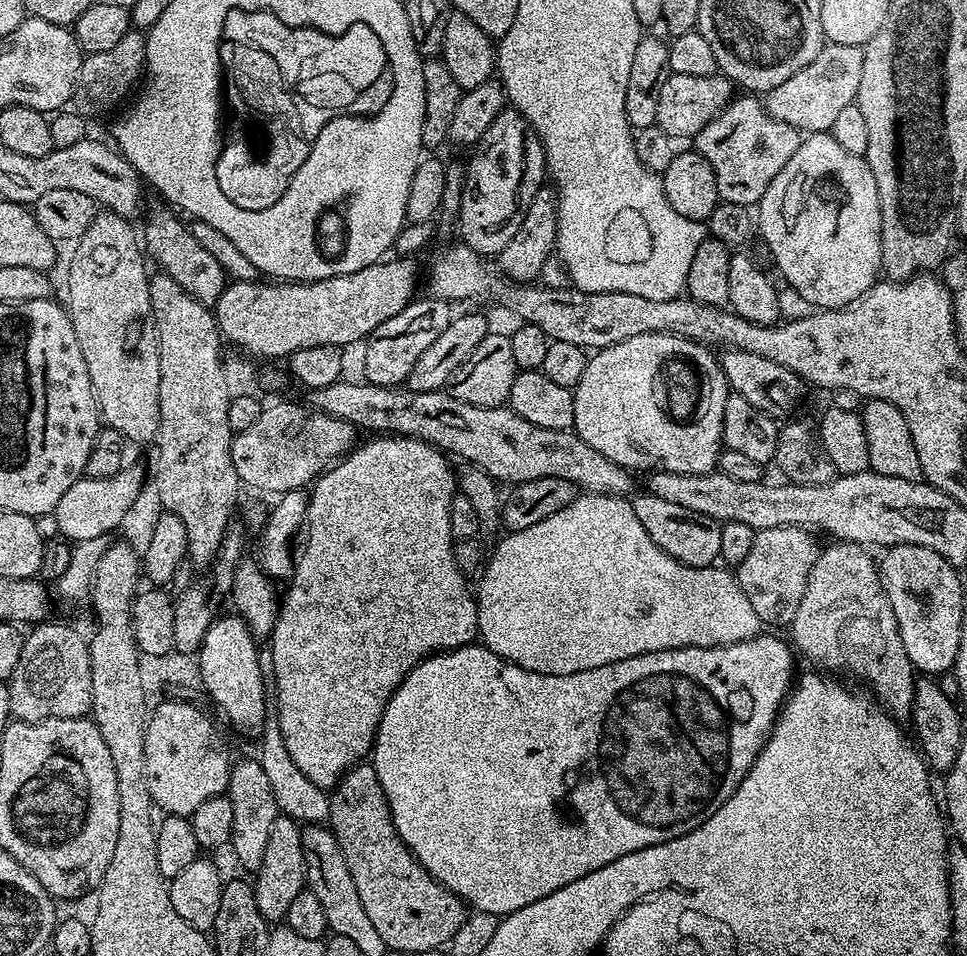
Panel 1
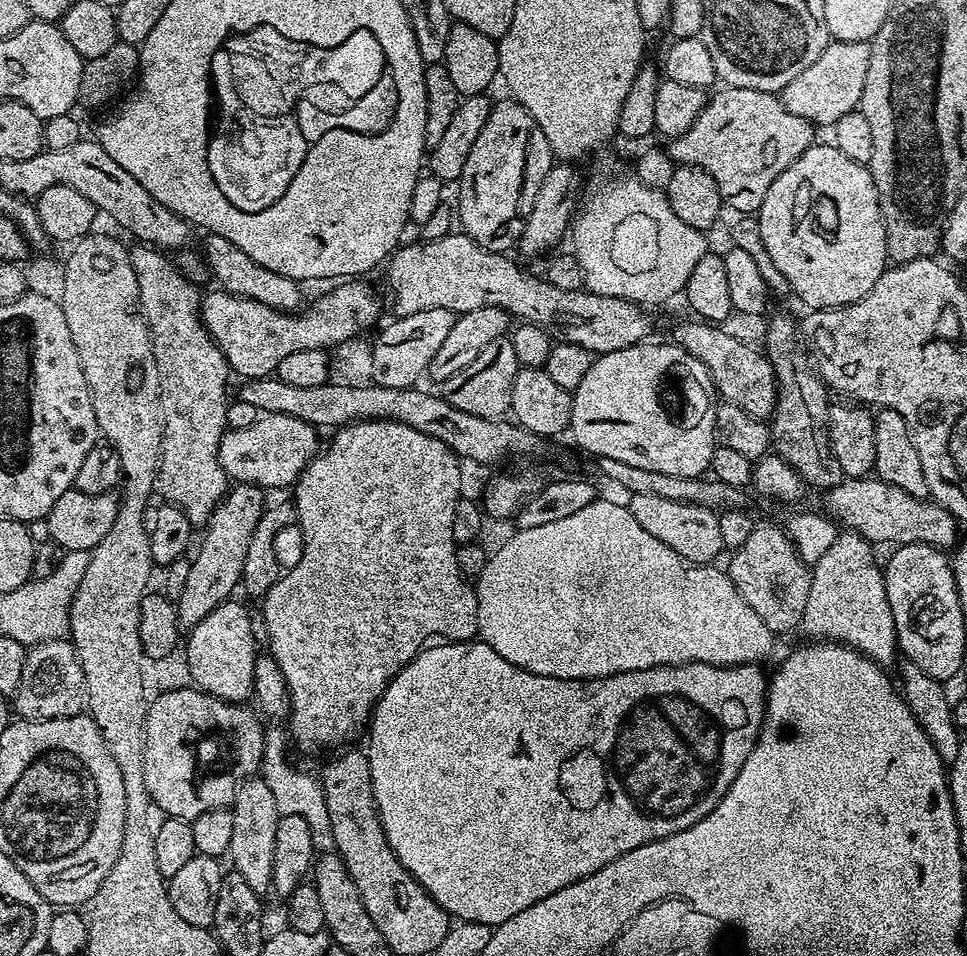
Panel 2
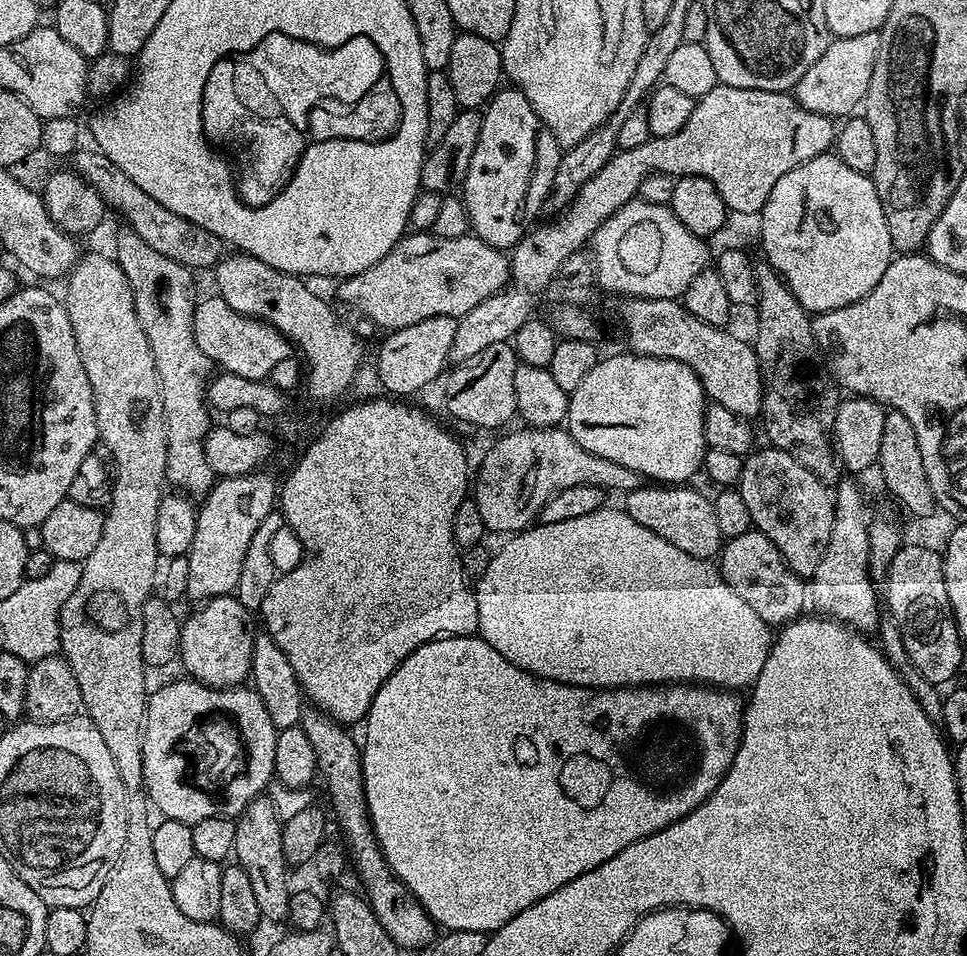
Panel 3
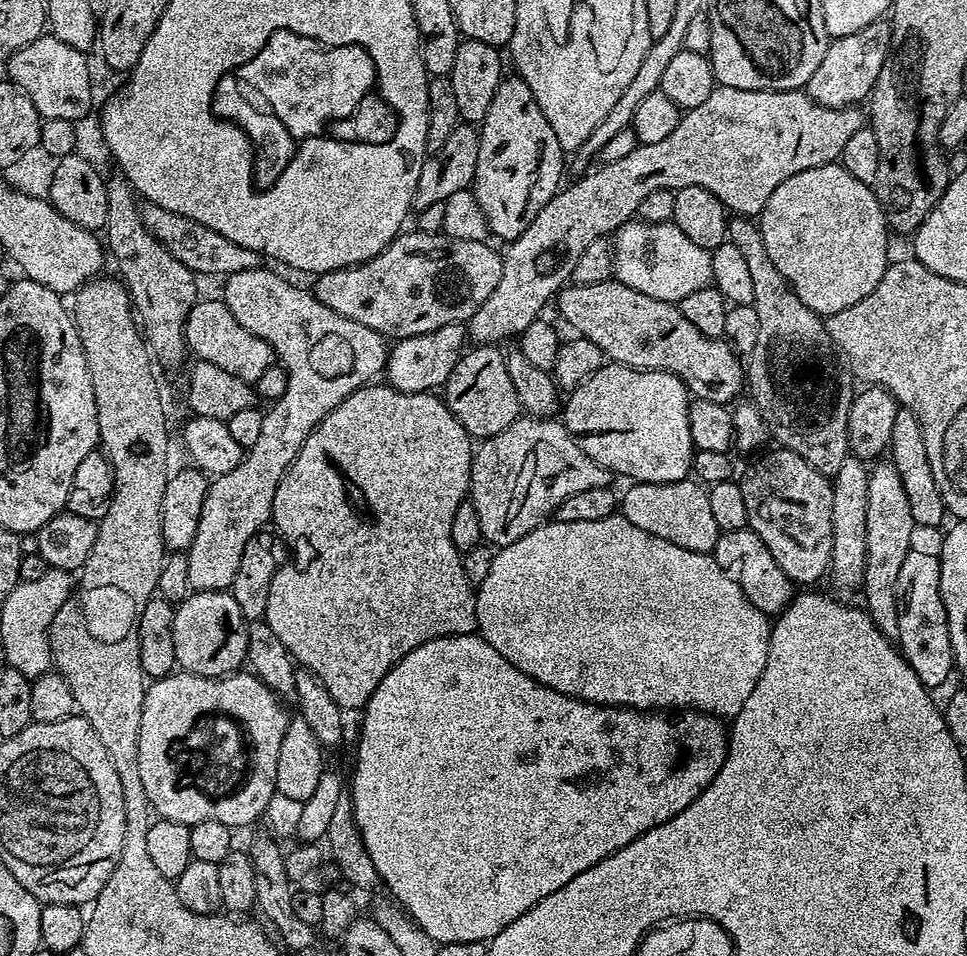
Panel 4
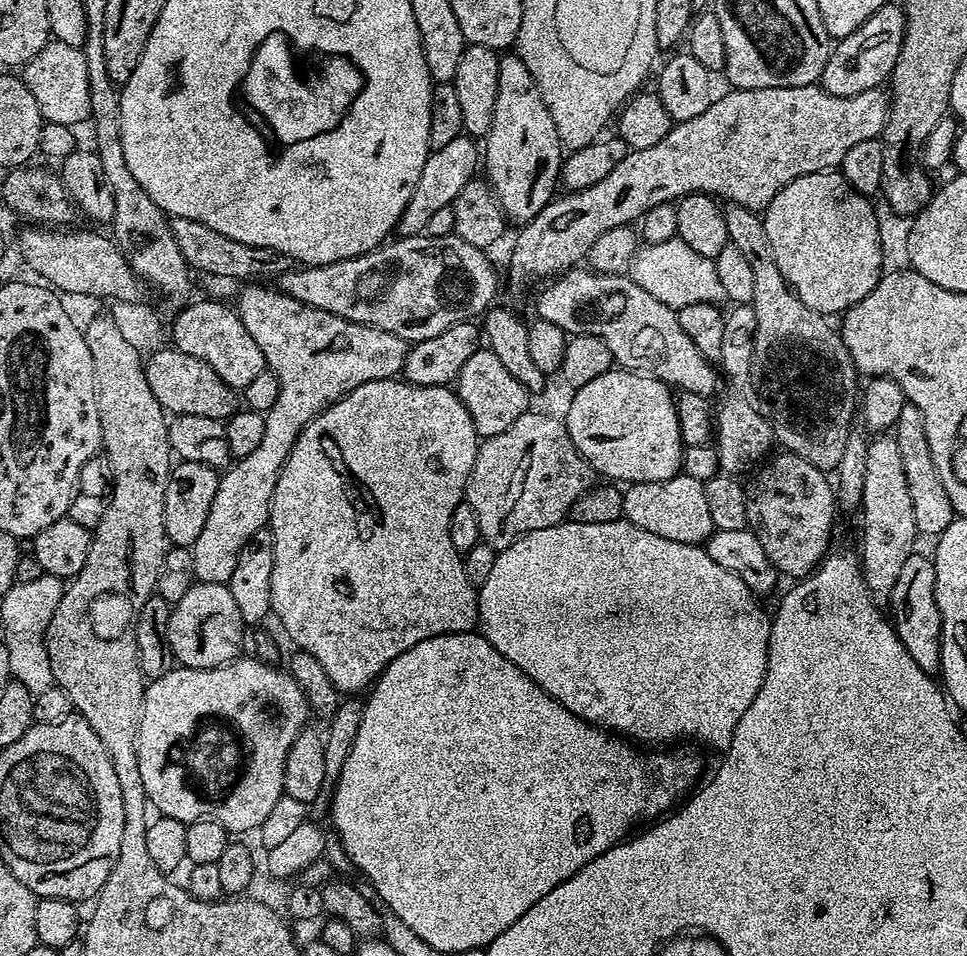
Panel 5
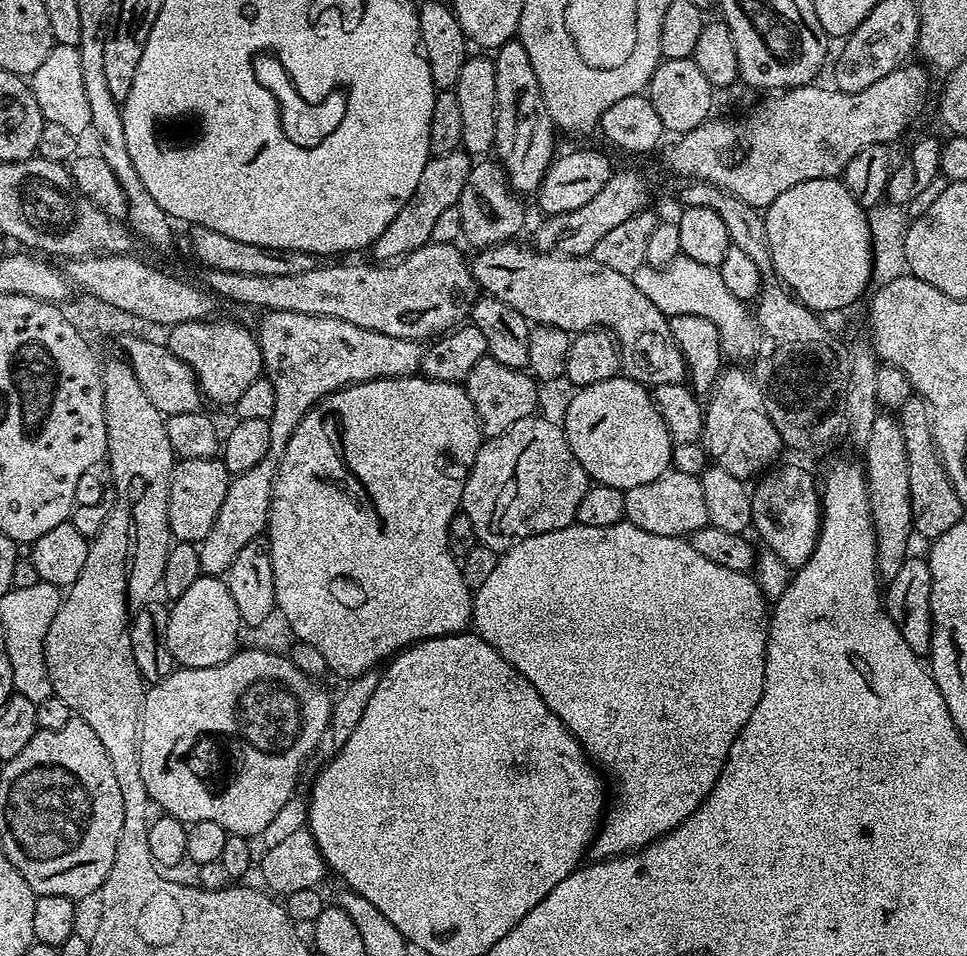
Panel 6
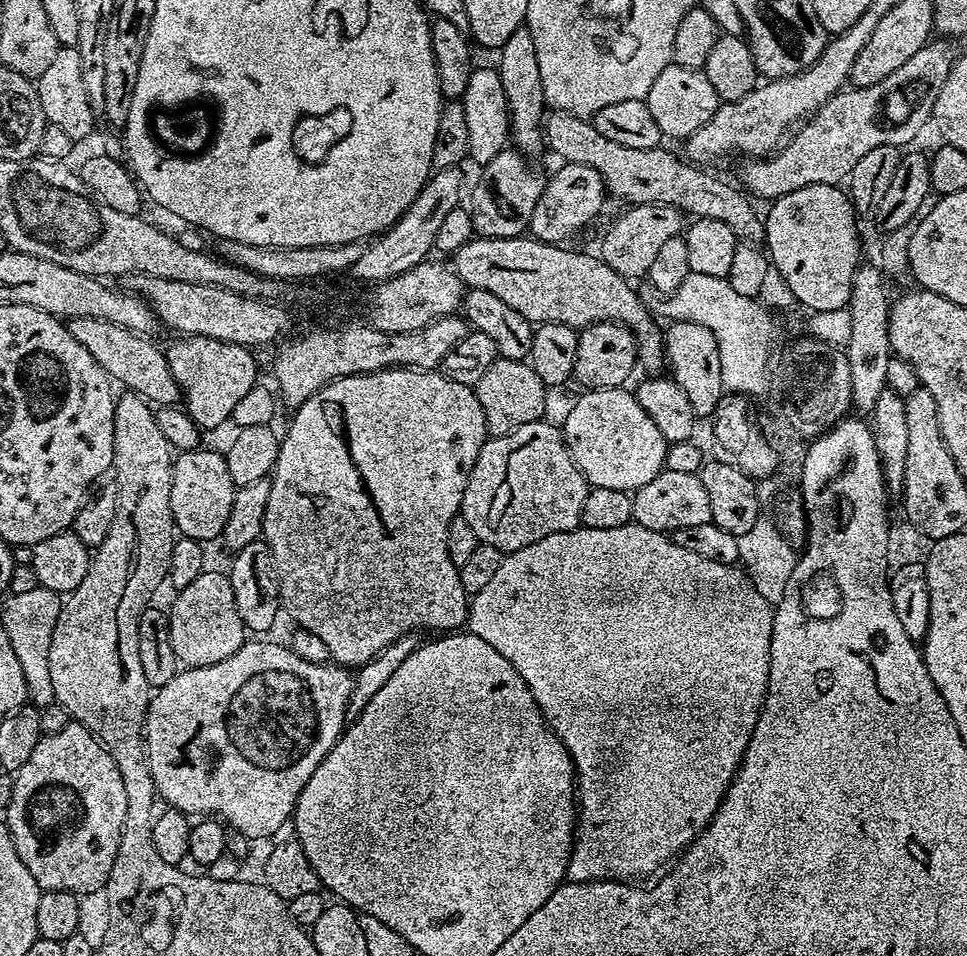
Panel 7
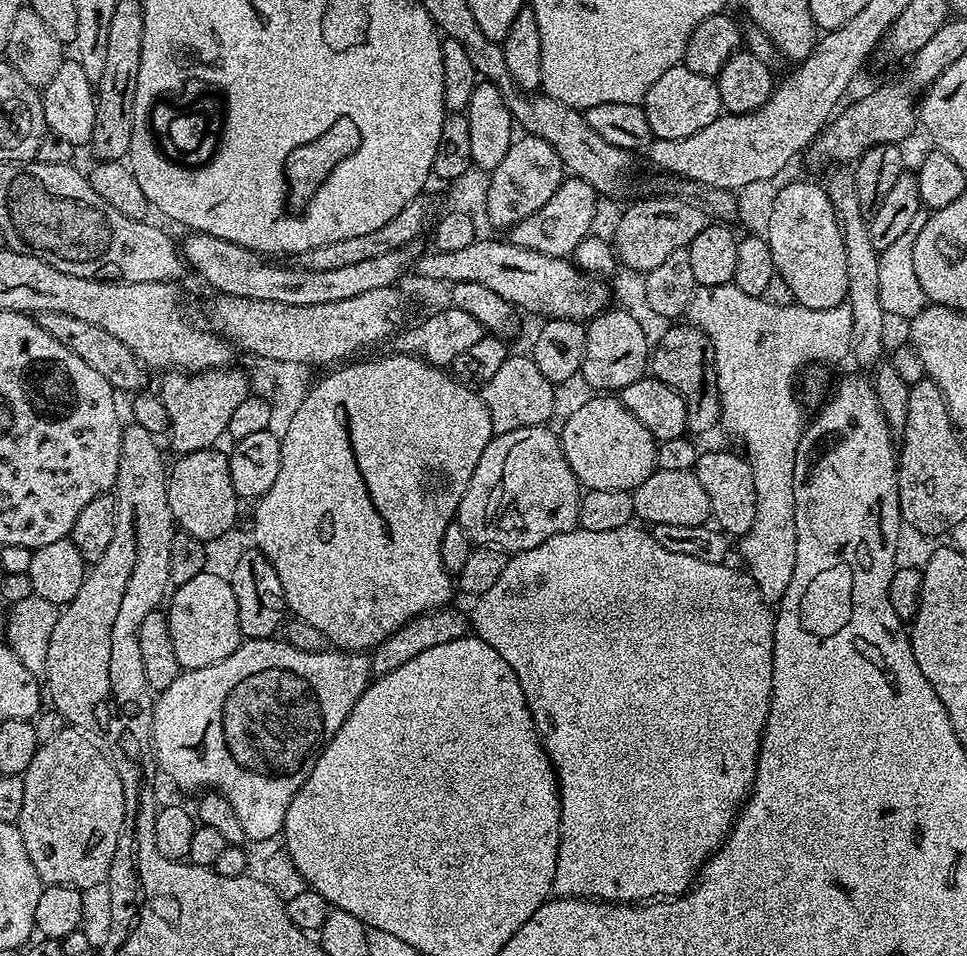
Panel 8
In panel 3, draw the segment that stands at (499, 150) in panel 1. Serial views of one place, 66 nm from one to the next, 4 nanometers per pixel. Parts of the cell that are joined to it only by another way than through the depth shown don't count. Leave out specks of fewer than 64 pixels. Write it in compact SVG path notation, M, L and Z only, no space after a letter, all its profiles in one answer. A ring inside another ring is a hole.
M515 86L501 87L483 109L482 130L478 134L478 146L474 146L474 158L470 158L470 166L466 170L466 178L462 185L462 199L468 211L468 223L474 235L482 242L486 242L490 246L501 250L511 250L515 248L517 242L524 236L524 233L529 231L530 225L533 223L533 221L531 222L532 215L534 215L543 204L545 207L546 201L552 195L554 174L558 174L558 162L560 161L561 155L562 149L560 143L556 141L554 134L550 134L550 130L542 122L542 118L538 118L538 114L534 114L534 106L530 106L526 94L522 94L519 88Z

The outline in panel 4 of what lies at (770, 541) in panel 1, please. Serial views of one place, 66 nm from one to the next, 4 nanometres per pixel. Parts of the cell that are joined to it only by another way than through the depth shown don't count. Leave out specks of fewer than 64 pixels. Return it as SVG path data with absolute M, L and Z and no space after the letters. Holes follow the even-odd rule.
M749 527L741 528L739 532L721 532L718 542L711 552L713 560L722 566L726 578L730 582L738 582L742 594L758 611L765 614L779 614L787 608L794 595L794 584L786 574L779 569L778 563L758 534Z

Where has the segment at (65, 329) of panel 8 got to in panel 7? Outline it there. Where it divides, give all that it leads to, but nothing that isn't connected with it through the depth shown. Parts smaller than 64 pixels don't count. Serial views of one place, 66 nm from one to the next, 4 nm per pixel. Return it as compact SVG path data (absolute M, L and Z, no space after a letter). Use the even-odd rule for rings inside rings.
M73 316L67 321L70 334L75 341L90 350L94 362L106 370L117 385L129 393L143 396L156 406L172 406L181 399L182 393L174 374L168 365L168 357L163 347L148 341L147 335L132 332L109 320L99 320L93 316Z

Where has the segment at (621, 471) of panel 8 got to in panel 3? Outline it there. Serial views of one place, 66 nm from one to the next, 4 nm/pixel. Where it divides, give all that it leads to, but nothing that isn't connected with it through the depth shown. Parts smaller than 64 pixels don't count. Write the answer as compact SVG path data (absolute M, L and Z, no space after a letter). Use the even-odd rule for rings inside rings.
M625 351L625 356L608 356L597 359L594 370L582 378L582 383L568 398L566 431L590 454L610 458L626 470L634 470L642 478L664 486L680 486L701 471L708 443L704 437L704 410L706 397L702 382L686 366L670 358L638 356Z

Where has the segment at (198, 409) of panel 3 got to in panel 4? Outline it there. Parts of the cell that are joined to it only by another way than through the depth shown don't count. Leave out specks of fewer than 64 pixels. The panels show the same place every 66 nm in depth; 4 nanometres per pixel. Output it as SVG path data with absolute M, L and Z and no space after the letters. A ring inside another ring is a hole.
M123 178L109 179L106 190L106 248L116 259L116 268L121 272L122 283L130 293L130 303L138 313L142 325L142 335L150 349L151 355L164 364L180 364L184 356L189 355L188 343L184 337L186 318L193 304L198 299L196 293L197 277L146 226L140 217L141 205L136 204L138 194L132 185ZM124 275L124 276L123 276ZM140 312L140 316L139 316ZM144 323L144 324L143 324ZM160 359L160 360L159 360Z

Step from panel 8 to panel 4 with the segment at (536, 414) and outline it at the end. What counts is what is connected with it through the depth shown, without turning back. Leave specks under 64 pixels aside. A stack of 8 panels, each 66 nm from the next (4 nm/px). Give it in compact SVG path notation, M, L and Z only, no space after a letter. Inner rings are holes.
M491 344L469 347L454 366L448 381L442 385L444 403L473 438L497 436L522 416L514 382L510 382L508 358L500 350Z

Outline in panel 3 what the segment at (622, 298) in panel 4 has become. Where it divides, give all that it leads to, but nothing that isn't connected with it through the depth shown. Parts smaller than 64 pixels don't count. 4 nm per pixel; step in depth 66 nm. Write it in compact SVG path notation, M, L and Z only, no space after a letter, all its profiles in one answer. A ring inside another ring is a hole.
M624 298L620 304L620 324L624 327L624 336L628 339L627 347L638 356L657 356L670 358L690 366L694 374L702 382L705 397L718 406L726 406L726 410L734 410L734 414L745 418L759 417L764 406L764 379L760 373L760 363L756 357L755 347L744 340L739 340L727 327L715 328L702 318L694 318L684 308L679 299L675 300L642 300Z

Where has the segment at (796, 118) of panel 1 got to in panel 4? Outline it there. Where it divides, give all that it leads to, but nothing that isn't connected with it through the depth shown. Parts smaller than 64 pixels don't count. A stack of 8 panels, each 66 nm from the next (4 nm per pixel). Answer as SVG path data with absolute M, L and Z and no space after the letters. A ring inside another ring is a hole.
M884 18L875 20L866 26L866 30L858 30L858 34L835 37L829 43L826 58L822 58L818 70L810 74L806 85L808 96L827 108L850 108L867 101L872 95L874 82L878 82L878 73L886 62L891 45L892 26Z

